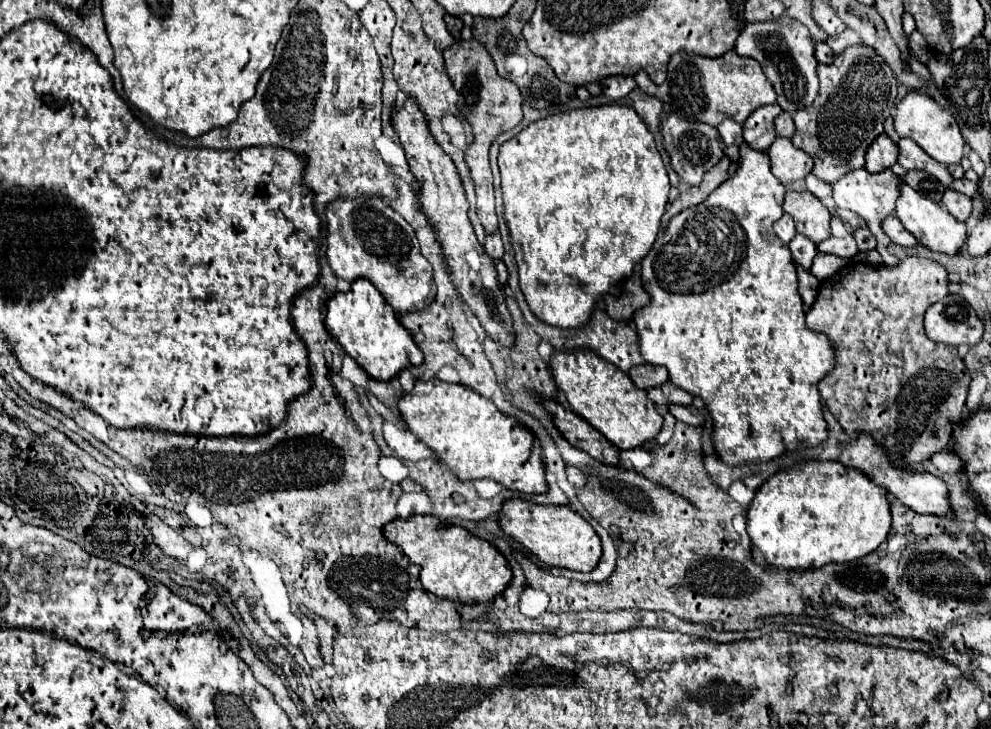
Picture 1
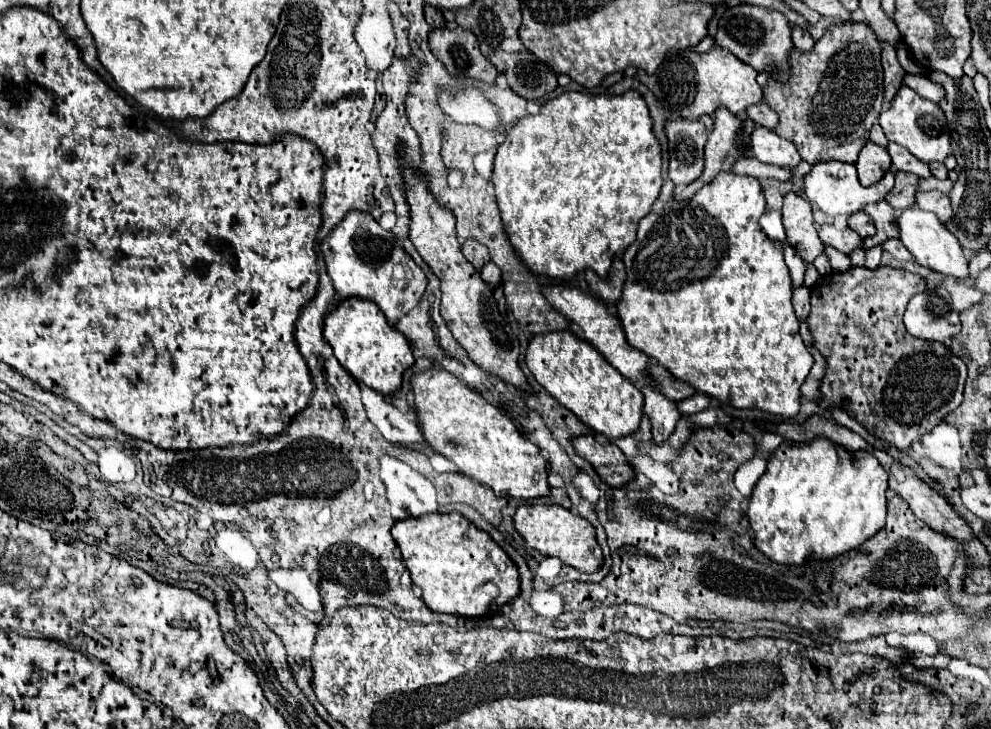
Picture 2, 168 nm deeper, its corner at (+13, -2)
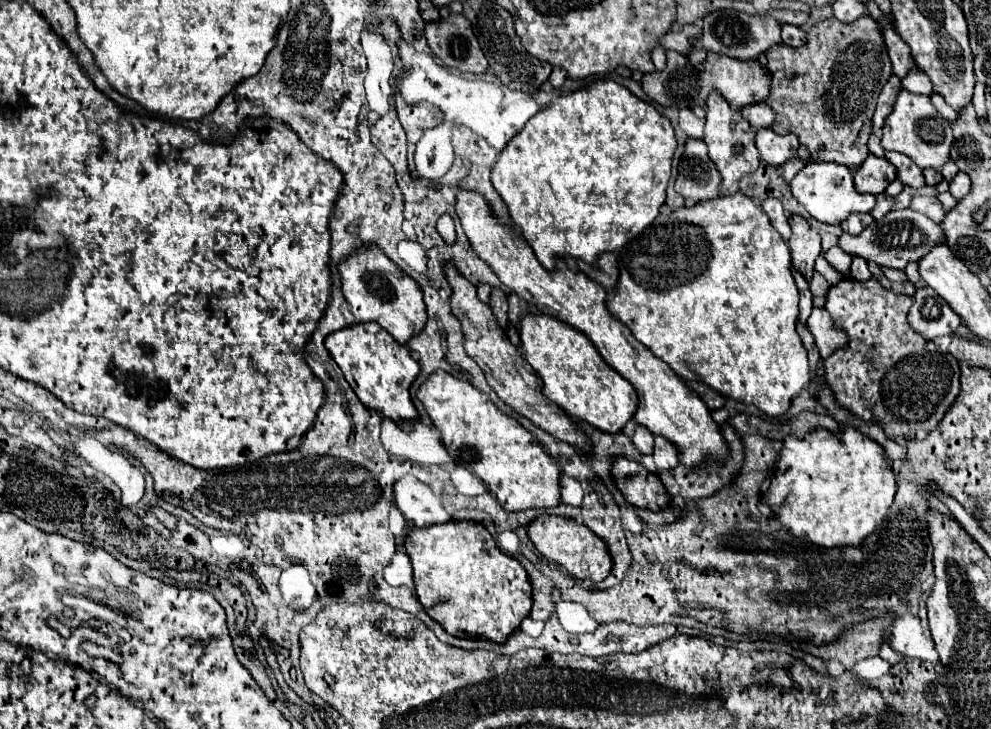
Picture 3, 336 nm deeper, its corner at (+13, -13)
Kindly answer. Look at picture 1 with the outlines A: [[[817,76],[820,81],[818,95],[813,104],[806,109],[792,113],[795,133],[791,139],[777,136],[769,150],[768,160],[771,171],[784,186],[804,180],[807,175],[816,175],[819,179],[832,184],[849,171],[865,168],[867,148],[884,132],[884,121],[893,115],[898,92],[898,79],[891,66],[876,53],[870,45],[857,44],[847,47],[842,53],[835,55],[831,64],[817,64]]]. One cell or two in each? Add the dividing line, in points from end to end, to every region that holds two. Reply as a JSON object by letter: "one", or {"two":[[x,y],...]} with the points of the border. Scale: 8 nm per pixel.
{"A":{"two":[[791,139],[797,147],[804,150],[812,158],[812,172]]}}

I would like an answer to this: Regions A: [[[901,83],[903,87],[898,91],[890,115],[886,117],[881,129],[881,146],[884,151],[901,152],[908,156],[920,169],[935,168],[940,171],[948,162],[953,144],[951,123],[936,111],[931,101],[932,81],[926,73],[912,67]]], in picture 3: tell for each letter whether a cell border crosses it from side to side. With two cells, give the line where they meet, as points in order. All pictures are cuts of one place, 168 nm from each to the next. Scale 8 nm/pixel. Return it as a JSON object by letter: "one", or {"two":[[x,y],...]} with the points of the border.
{"A":{"two":[[902,87],[909,91],[925,93],[930,96]]}}

